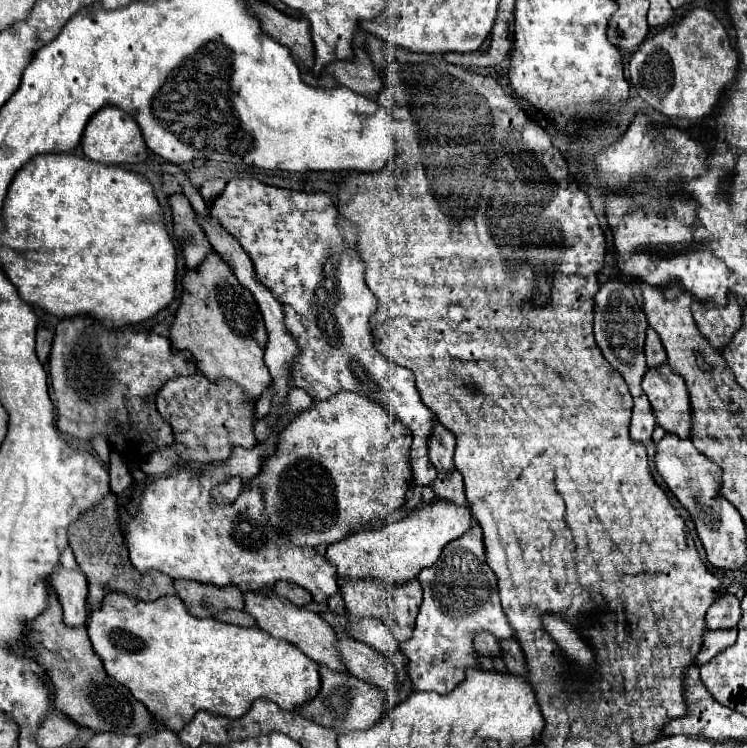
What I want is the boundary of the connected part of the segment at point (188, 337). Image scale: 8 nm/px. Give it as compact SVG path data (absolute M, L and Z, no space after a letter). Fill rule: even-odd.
M211 253L199 269L187 271L183 285L181 307L171 325L171 347L191 351L199 371L209 381L229 379L255 403L271 385L271 373L263 363L267 333L255 299L239 285L217 253Z

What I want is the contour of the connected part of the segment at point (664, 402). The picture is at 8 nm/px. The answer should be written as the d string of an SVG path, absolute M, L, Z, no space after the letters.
M663 363L647 369L641 385L651 403L657 425L661 425L667 433L689 439L693 409L685 379L677 375L669 363Z

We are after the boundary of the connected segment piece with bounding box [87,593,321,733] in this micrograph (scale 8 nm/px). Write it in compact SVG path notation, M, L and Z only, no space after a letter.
M107 595L101 609L89 615L89 637L95 653L103 659L107 673L129 687L133 697L141 701L157 723L171 731L181 731L197 711L209 711L223 717L241 717L255 699L271 699L281 709L297 709L317 697L321 679L319 665L301 653L295 645L271 637L261 627L237 627L217 619L191 617L185 605L171 597L159 601L131 601L131 597Z

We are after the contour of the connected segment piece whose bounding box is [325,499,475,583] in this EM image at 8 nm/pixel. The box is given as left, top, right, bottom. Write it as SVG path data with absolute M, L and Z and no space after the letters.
M433 499L429 503L421 503L397 523L389 523L375 531L357 531L339 543L331 543L325 555L337 567L341 577L377 577L389 583L403 583L417 577L419 569L431 567L441 555L441 549L447 543L459 539L473 525L475 523L469 509L463 509L451 501Z

